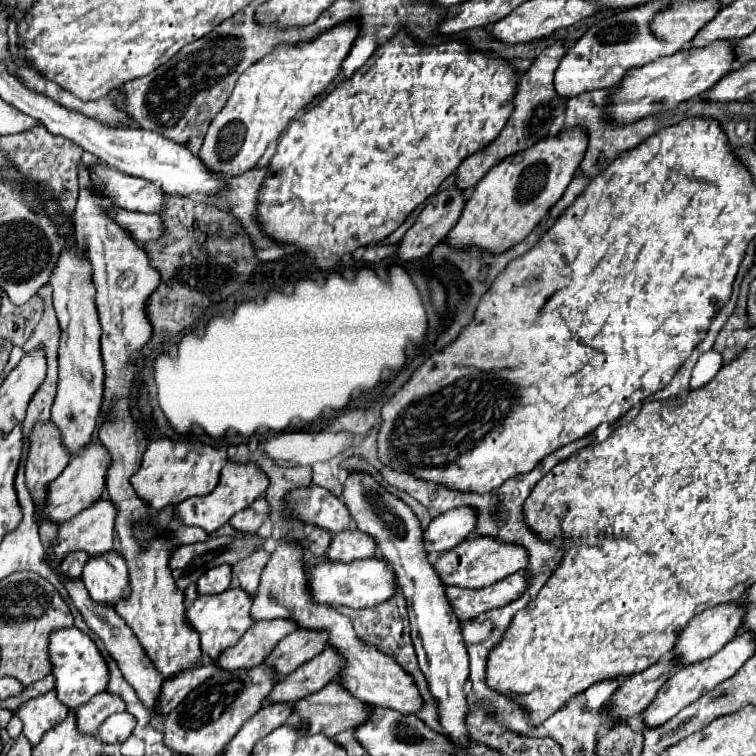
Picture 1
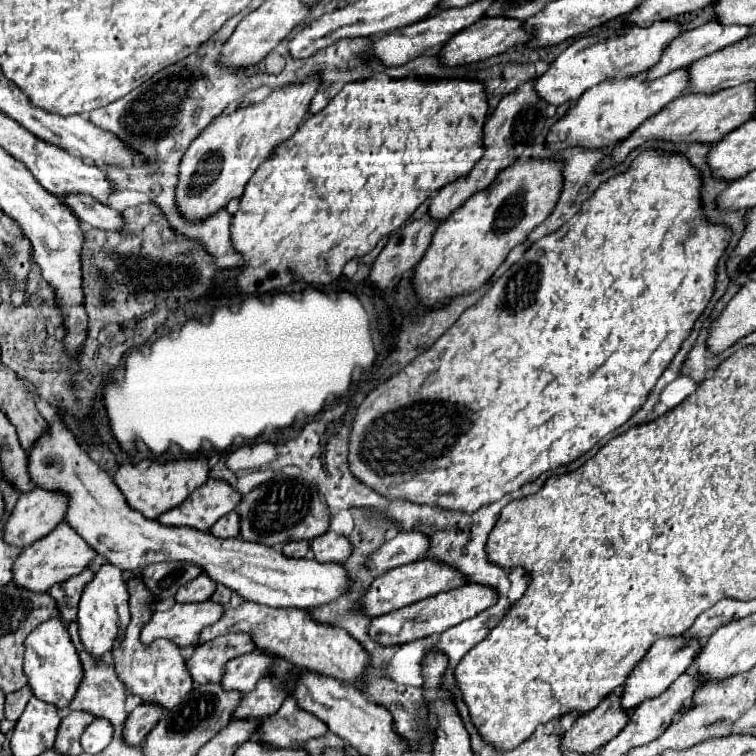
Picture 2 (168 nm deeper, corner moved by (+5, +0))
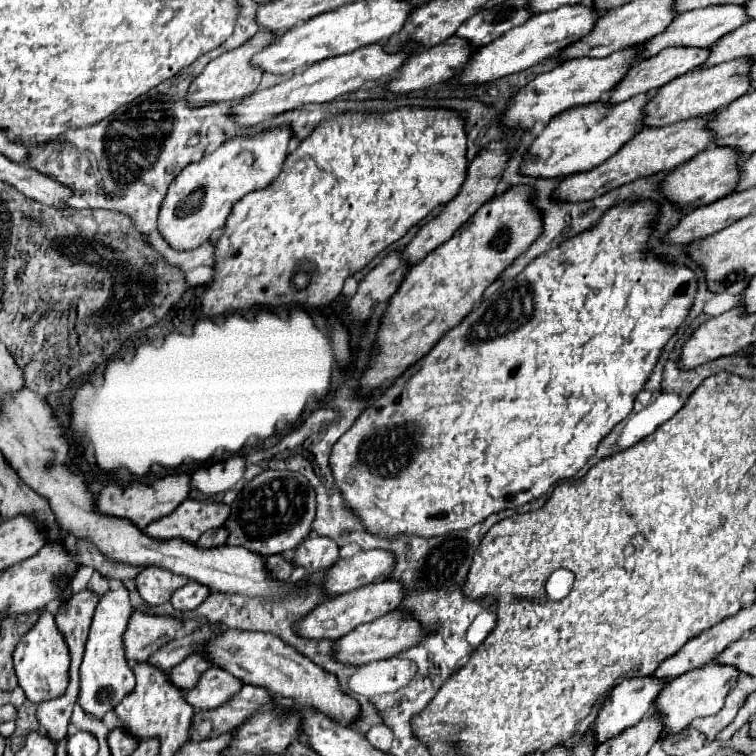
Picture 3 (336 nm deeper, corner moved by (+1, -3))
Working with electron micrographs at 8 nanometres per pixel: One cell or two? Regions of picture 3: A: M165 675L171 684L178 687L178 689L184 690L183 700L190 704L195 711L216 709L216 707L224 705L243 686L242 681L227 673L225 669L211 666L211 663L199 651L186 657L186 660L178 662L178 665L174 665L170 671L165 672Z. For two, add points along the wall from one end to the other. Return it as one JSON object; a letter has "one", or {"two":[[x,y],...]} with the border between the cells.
{"A":{"two":[[211,666],[198,676],[191,687],[184,691]]}}

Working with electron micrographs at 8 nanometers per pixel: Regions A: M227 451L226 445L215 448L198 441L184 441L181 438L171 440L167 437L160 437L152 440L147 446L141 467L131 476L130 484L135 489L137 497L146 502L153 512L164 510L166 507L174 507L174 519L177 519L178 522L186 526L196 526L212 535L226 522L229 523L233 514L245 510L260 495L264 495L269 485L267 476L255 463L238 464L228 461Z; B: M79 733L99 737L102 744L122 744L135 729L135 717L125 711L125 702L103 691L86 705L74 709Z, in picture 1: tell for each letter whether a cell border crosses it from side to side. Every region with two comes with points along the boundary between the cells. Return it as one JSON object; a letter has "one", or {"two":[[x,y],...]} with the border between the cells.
{"A":{"two":[[227,460],[220,470],[218,482],[209,493],[187,497],[174,507]]},"B":{"two":[[124,711],[109,715],[98,727],[96,735]]}}

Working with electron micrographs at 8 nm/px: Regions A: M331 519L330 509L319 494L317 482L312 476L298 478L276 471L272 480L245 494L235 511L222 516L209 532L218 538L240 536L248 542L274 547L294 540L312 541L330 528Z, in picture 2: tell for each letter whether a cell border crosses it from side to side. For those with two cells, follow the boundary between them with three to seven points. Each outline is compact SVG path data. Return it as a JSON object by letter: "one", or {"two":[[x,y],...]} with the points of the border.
{"A":{"two":[[235,511],[239,514],[240,535]]}}

